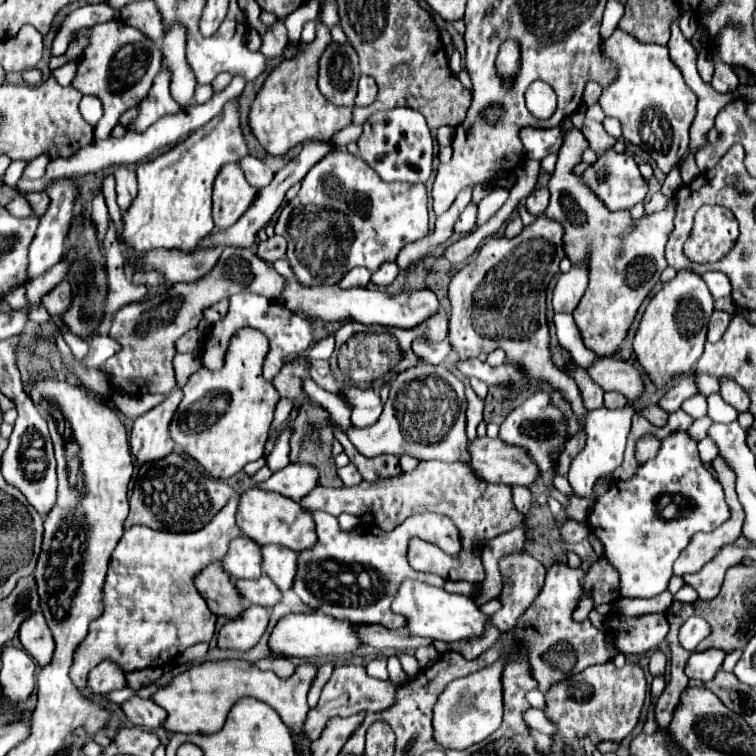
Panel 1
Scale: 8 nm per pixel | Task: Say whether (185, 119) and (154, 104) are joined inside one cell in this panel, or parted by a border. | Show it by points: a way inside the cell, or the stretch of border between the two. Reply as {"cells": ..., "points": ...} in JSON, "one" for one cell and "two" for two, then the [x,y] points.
{"cells":"two","points":[[128,132],[145,132],[150,126],[153,126],[156,122],[158,122],[160,118],[163,118],[164,116],[170,114],[178,114],[182,107]]}

